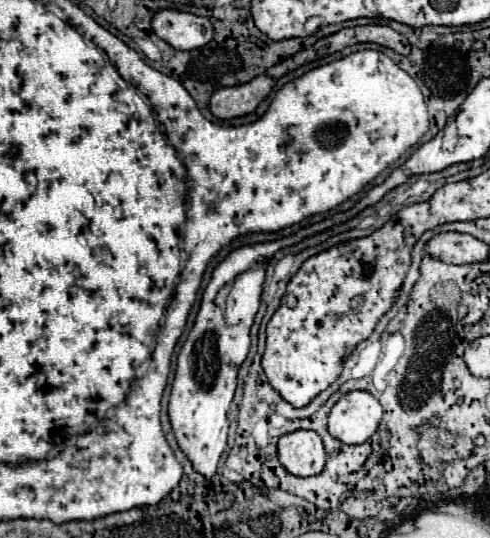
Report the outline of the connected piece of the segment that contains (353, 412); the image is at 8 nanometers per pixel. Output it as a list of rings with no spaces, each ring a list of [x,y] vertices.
[[[367,391],[345,393],[329,413],[329,433],[347,443],[365,443],[377,429],[381,403]]]

